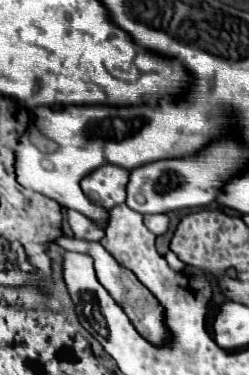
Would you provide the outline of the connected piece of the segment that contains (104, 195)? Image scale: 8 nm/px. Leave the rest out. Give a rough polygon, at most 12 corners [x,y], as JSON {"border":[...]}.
{"border":[[103,164],[81,180],[93,204],[125,202],[129,170]]}

